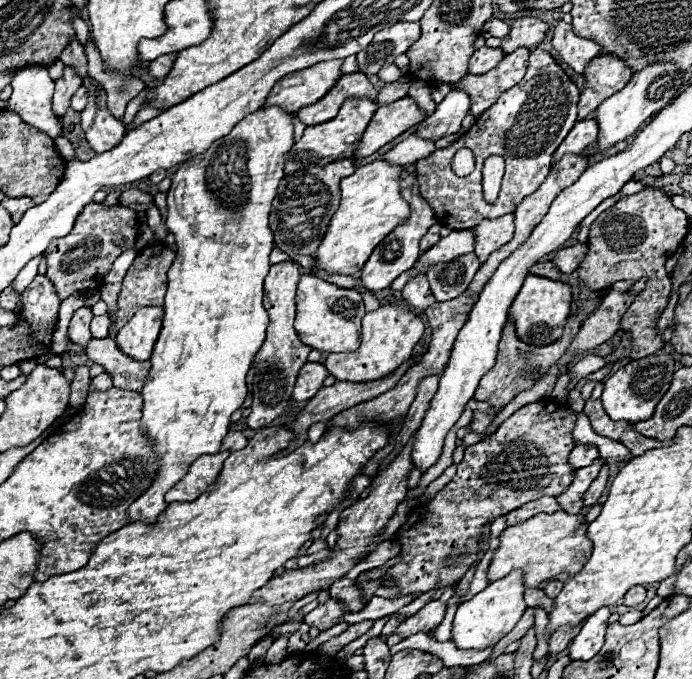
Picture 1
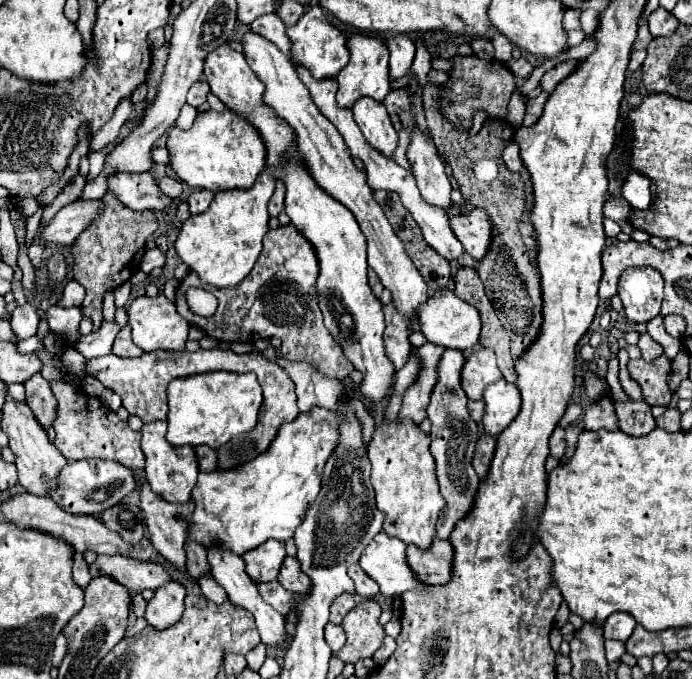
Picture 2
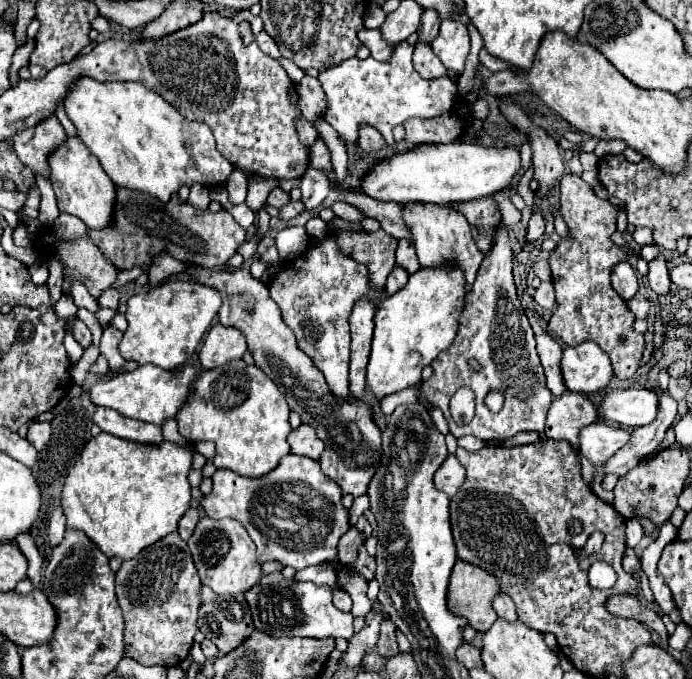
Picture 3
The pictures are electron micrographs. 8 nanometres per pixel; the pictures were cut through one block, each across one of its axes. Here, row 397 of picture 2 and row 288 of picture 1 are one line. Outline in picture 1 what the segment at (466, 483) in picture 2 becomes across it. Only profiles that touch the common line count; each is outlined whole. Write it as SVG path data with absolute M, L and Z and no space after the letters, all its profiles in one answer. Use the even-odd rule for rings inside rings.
M476 254L458 256L456 260L440 262L432 266L426 274L432 294L436 296L438 302L446 302L460 296L472 282L478 268L480 268L480 260L476 258Z

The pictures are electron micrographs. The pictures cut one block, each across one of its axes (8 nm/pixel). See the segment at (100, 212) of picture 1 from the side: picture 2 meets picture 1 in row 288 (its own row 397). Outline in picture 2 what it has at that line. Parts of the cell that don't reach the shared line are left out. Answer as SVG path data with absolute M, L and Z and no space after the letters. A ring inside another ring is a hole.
M50 382L50 386L58 400L58 416L54 420L54 432L56 432L54 446L68 460L100 458L124 464L130 470L144 468L144 456L140 450L140 432L130 430L128 422L120 422L116 412L110 412L98 398L90 398L84 392L76 392L66 382Z

